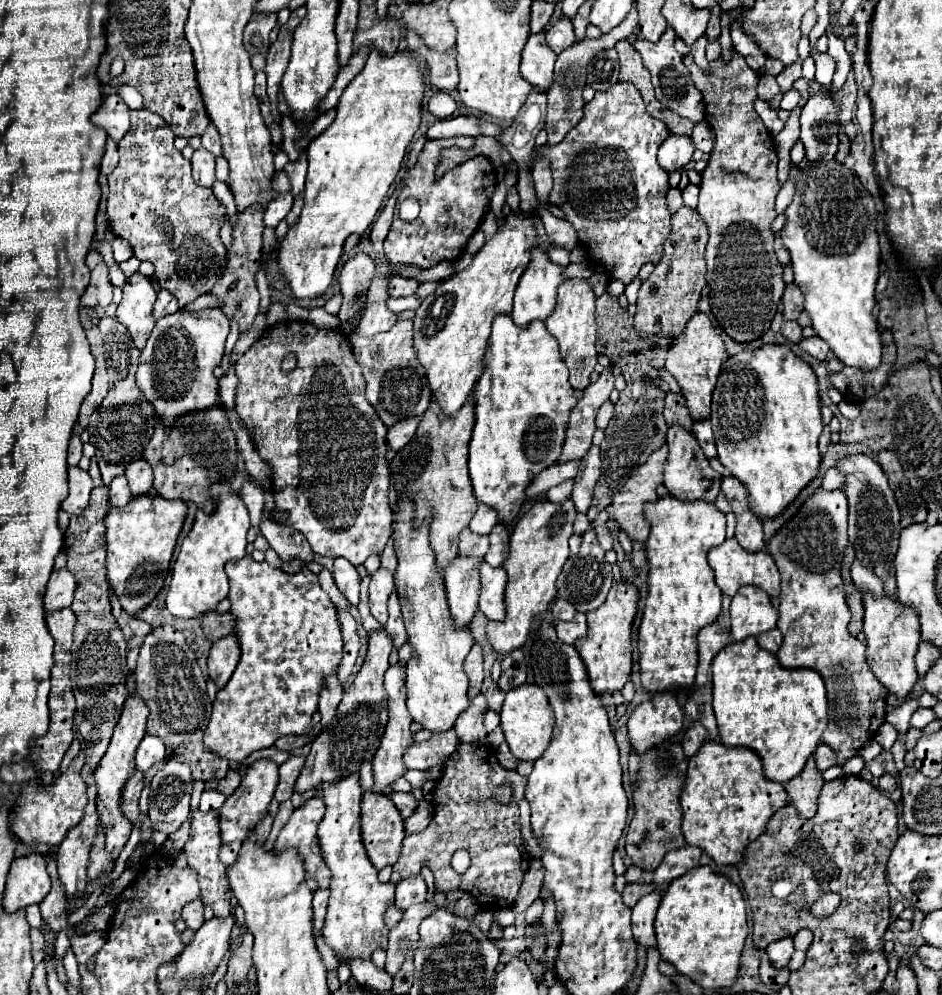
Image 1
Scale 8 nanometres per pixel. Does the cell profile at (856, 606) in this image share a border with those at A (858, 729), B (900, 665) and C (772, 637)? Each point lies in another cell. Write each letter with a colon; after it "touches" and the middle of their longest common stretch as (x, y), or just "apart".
A: touches (849, 613)
B: touches (863, 611)
C: apart

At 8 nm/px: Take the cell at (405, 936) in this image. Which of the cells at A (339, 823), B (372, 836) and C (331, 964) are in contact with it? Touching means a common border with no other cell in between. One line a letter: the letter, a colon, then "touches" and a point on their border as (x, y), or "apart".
A: touches (387, 939)
B: apart
C: apart

